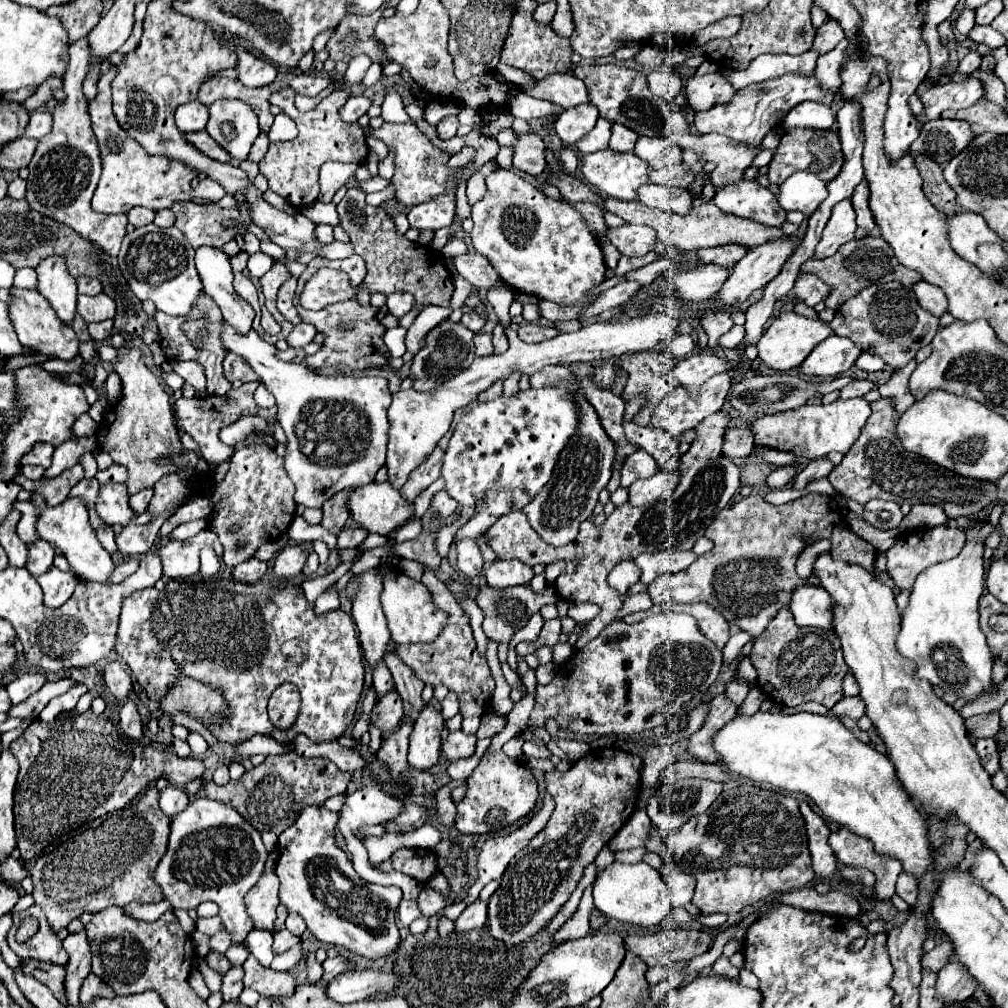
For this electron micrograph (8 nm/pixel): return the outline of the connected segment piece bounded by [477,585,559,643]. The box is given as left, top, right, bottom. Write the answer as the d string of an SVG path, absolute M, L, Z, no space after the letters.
M529 585L527 587L513 587L509 591L491 591L487 587L487 589L481 589L477 595L477 605L485 611L485 621L483 621L485 635L497 643L511 641L515 631L521 629L531 619L531 615L535 611L541 609L541 603L557 603L557 601L559 601L559 597L557 597L553 587L547 587L541 595L535 595Z

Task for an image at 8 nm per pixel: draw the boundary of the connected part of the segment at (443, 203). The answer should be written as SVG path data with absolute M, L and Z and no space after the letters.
M453 183L451 185L451 191L447 195L441 195L437 199L433 199L431 203L421 203L419 207L411 207L407 219L409 219L409 225L413 229L431 229L431 231L437 231L441 227L447 227L453 223L453 217L455 217L455 189L453 189Z

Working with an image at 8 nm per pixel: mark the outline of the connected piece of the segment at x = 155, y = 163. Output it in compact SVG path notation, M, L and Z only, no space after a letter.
M111 65L105 75L99 77L97 83L97 97L89 103L89 115L91 115L91 129L97 137L101 159L103 159L103 173L99 179L99 185L93 195L93 209L99 213L127 213L129 209L141 205L149 207L153 211L169 209L173 201L219 201L227 195L223 185L203 179L197 189L193 189L191 181L198 176L198 171L179 161L161 159L157 155L147 155L117 123L113 111L111 111L111 81L117 77L119 67Z

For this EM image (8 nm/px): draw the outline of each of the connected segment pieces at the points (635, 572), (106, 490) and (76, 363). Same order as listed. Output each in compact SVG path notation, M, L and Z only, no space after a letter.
M621 561L613 567L613 571L609 573L613 575L613 587L619 591L619 595L623 597L627 593L627 589L639 581L641 570L635 565L634 561Z
M123 483L101 485L97 513L107 525L127 525L135 519L133 509L129 507L129 493Z
M78 355L73 361L63 361L61 359L49 360L41 364L41 367L50 372L56 374L69 374L69 373L80 373L81 366L84 361L81 355Z

